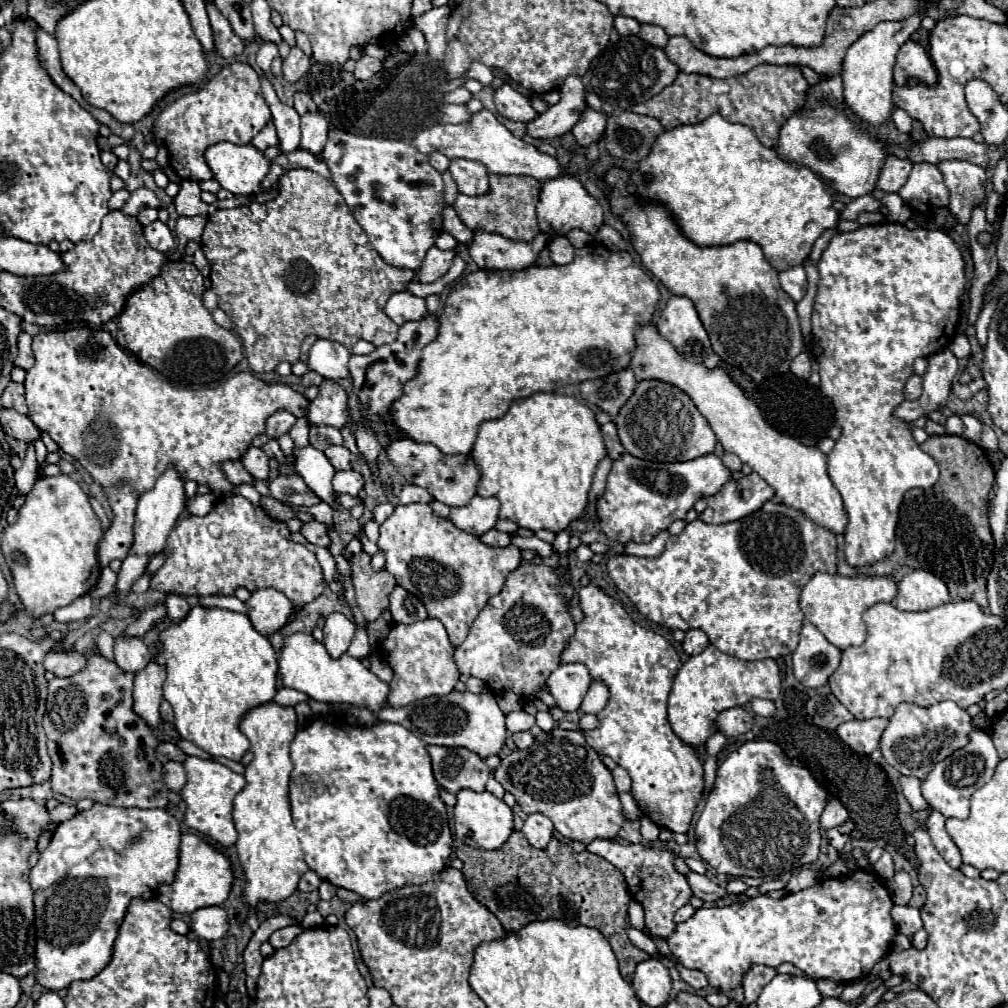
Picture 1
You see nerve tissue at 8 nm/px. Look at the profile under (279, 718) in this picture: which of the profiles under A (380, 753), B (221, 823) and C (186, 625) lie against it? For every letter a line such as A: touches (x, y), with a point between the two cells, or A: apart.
A: touches (289, 802)
B: touches (232, 808)
C: touches (242, 717)

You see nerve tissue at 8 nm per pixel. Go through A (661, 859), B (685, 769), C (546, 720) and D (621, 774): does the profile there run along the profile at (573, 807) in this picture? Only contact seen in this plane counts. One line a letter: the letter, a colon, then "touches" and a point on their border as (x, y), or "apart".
A: touches (600, 837)
B: touches (589, 745)
C: touches (550, 730)
D: touches (613, 782)

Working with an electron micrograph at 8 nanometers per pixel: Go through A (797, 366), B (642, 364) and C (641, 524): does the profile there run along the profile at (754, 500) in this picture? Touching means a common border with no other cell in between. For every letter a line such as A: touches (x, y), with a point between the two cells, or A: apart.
A: apart
B: touches (764, 481)
C: touches (720, 490)

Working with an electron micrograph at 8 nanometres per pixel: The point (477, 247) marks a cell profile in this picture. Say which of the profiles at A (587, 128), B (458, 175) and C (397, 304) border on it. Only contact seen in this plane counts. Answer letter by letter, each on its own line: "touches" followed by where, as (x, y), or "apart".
A: apart
B: apart
C: apart

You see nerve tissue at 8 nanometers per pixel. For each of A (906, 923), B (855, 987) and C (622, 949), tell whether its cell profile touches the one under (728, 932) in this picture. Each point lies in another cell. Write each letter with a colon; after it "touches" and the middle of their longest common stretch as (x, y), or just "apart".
A: touches (893, 919)
B: touches (854, 980)
C: apart

